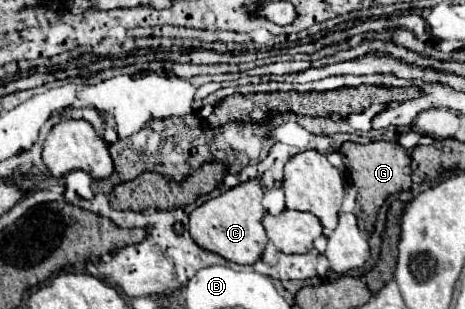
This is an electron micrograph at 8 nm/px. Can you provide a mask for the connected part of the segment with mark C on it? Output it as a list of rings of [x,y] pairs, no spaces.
[[[251,178],[227,192],[207,200],[189,214],[189,234],[197,246],[217,252],[237,264],[253,264],[267,246],[267,234],[261,224],[265,208],[261,204],[263,188],[257,178]]]

